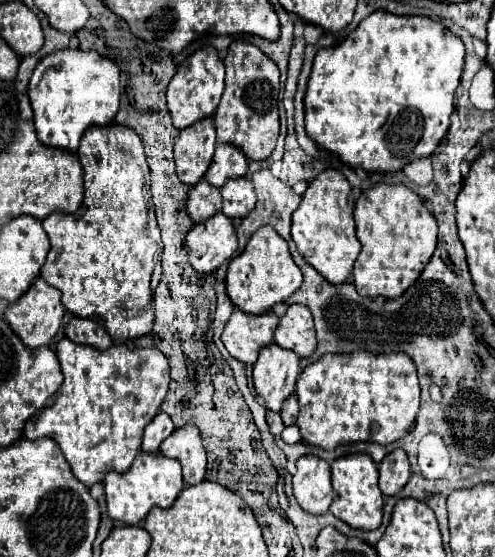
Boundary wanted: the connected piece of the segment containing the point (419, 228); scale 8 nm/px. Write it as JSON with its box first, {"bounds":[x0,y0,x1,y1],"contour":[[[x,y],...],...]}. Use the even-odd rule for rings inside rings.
{"bounds":[352,184,438,298],"contour":[[[376,184],[356,200],[354,220],[356,236],[362,244],[352,272],[358,294],[398,298],[420,276],[436,250],[438,226],[434,216],[406,184]]]}

